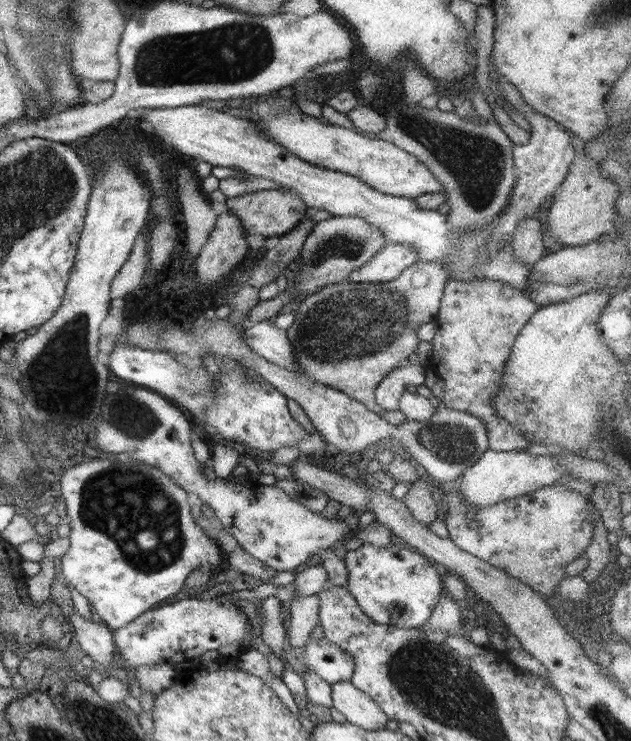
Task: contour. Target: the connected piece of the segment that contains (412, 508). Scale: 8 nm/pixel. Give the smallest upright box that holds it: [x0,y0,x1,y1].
[402,477,437,525]

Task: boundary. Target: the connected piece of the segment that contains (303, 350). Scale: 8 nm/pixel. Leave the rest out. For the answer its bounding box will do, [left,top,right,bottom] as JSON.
[287,261,454,427]

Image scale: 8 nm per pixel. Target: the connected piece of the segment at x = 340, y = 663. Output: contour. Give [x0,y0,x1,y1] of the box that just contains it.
[299,637,354,685]

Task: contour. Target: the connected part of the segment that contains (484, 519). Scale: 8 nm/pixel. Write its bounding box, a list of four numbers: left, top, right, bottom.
[444,484,594,597]

